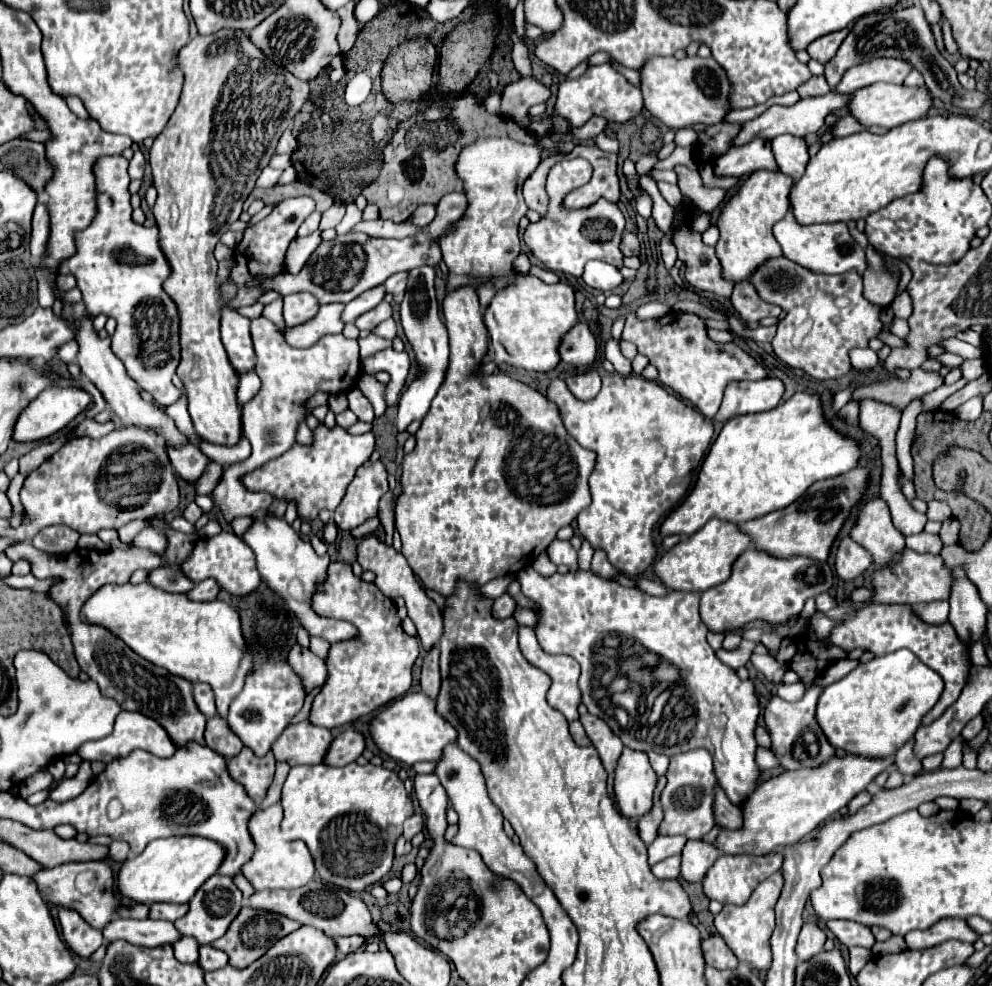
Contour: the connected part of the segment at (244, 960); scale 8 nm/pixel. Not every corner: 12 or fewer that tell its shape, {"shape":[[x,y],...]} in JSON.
{"shape":[[243,906],[213,946],[245,968],[299,922]]}

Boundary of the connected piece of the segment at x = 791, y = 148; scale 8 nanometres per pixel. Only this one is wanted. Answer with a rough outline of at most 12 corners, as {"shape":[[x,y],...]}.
{"shape":[[773,138],[779,170],[793,184],[809,162],[805,140]]}

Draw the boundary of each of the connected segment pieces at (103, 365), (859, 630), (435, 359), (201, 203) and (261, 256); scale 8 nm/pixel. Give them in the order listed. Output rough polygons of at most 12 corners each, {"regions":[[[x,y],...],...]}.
{"regions":[[[83,302],[65,304],[79,344],[81,374],[97,386],[123,426],[185,446],[157,404],[141,398],[137,382],[99,338]],[[877,604],[831,634],[875,656],[909,648],[945,682],[923,718],[961,694],[969,660],[953,626],[929,626],[905,604]],[[411,270],[401,324],[417,378],[399,400],[397,432],[423,420],[449,366],[433,278]],[[245,30],[181,48],[149,152],[205,442],[243,436],[219,336],[225,226],[311,88]],[[283,200],[235,248],[231,308],[255,304],[259,280],[283,272],[285,252],[315,210]]]}

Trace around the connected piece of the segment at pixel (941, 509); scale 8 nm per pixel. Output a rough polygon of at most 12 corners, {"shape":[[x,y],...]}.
{"shape":[[931,502],[927,518],[941,522],[951,518],[945,502]]}

